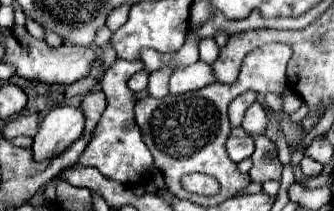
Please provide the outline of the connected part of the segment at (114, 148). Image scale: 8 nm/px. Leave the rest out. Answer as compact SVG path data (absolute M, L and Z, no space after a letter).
M118 58L114 66L104 74L106 82L102 82L102 92L106 94L106 110L98 120L96 132L92 134L86 150L76 162L76 166L98 168L100 174L104 174L106 178L130 188L142 184L150 176L150 168L154 166L154 158L146 148L140 128L134 120L134 92L128 88L130 76L142 68L144 68L142 62L128 62Z

